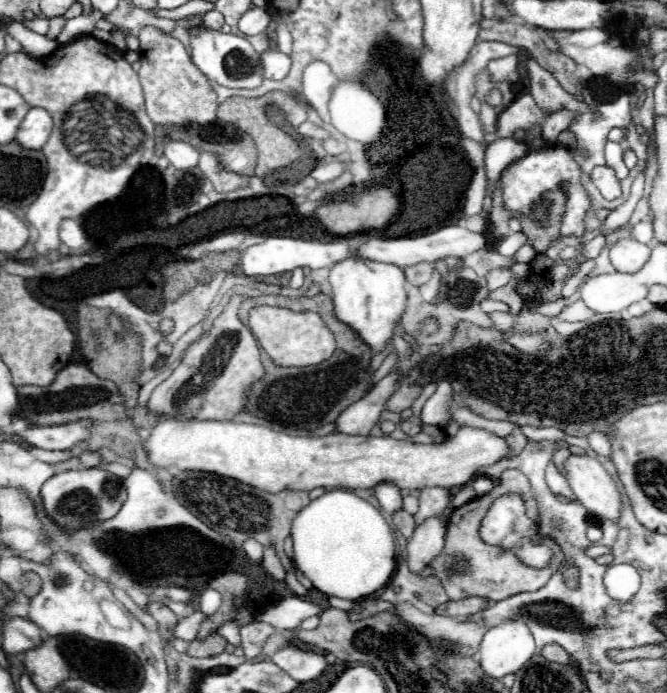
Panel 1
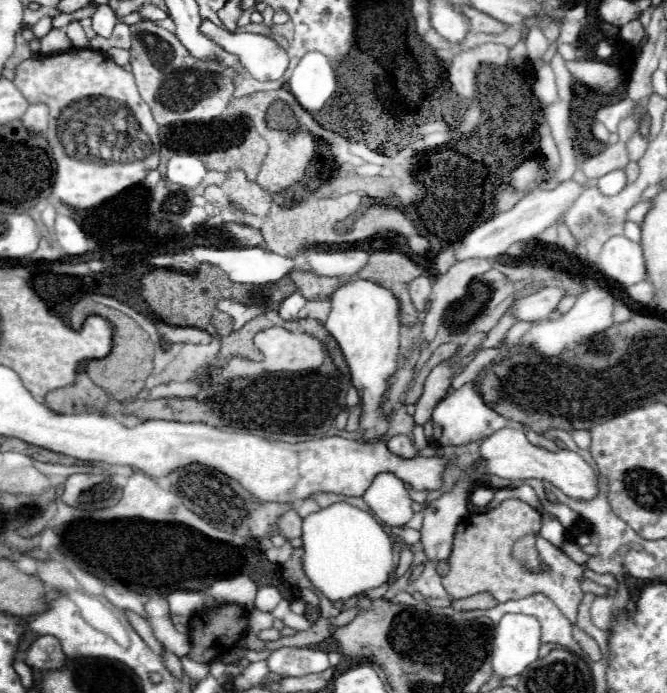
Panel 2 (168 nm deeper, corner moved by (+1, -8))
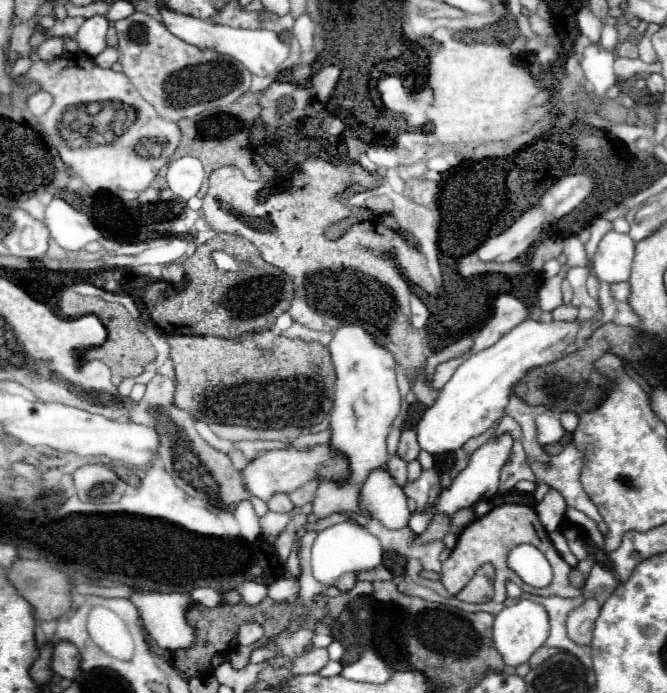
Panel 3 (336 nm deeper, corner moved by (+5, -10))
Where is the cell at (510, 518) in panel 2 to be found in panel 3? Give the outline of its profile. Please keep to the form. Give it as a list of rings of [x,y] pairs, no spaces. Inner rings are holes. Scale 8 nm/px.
[[[504,503],[504,505],[498,505],[494,507],[488,515],[472,521],[468,527],[464,527],[464,531],[458,535],[458,541],[456,541],[456,547],[452,549],[450,557],[442,563],[442,585],[446,587],[446,591],[450,595],[458,595],[464,585],[474,577],[476,569],[484,563],[492,563],[496,567],[496,601],[504,601],[506,599],[506,591],[504,591],[504,583],[506,581],[514,581],[516,585],[520,585],[526,593],[532,593],[532,595],[540,595],[540,597],[578,597],[582,595],[580,589],[574,589],[570,587],[568,583],[568,573],[570,573],[570,565],[560,557],[560,553],[554,549],[552,541],[548,539],[548,533],[544,537],[544,527],[536,515],[536,511],[532,507],[526,507],[526,505],[518,505],[518,503]],[[518,543],[532,543],[536,545],[544,555],[546,559],[550,561],[552,569],[554,569],[554,579],[548,587],[544,589],[534,589],[530,585],[526,585],[516,573],[512,573],[508,567],[506,567],[506,553],[510,547],[518,545]]]

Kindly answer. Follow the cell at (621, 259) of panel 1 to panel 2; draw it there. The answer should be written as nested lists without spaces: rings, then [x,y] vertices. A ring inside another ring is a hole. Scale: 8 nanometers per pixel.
[[[624,235],[610,237],[600,251],[600,273],[620,285],[634,285],[646,279],[644,257],[640,243],[626,239]]]

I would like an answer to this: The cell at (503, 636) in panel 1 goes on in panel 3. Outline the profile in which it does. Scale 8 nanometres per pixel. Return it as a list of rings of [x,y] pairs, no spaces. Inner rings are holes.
[[[520,599],[516,605],[510,605],[496,615],[496,619],[494,619],[494,647],[502,655],[504,665],[518,667],[522,663],[528,663],[532,653],[544,645],[548,631],[550,631],[548,613],[544,611],[544,607],[534,601]]]

